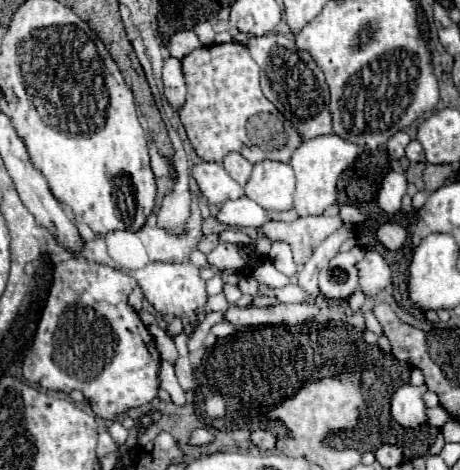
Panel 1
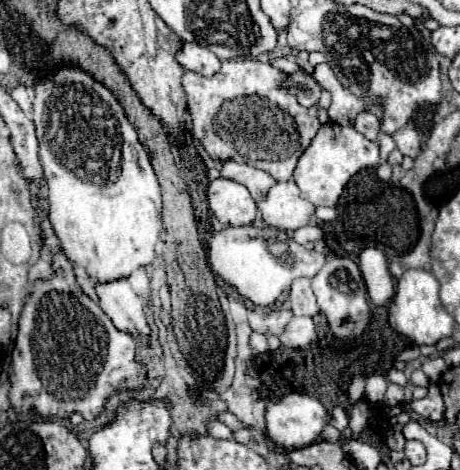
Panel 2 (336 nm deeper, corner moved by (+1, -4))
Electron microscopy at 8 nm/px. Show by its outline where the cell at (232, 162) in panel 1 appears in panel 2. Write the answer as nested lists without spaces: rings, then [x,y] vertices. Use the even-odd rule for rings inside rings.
[[[225,161],[223,163],[221,177],[245,185],[255,201],[261,201],[267,195],[267,191],[277,183],[269,173],[265,173],[261,169],[255,169],[255,167],[249,167],[249,165],[235,163],[235,161]]]

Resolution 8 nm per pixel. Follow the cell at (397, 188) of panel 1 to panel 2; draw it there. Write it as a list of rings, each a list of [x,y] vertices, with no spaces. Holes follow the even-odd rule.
[[[381,133],[379,135],[379,147],[381,147],[381,161],[387,161],[387,157],[389,157],[389,153],[397,147],[395,145],[395,141],[393,141],[393,137],[391,135],[387,135],[387,133]]]

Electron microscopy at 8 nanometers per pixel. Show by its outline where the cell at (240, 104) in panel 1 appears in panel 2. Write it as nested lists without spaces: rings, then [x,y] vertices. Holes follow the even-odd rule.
[[[227,59],[221,63],[221,69],[213,77],[203,77],[193,71],[185,71],[183,89],[187,93],[187,107],[193,123],[191,135],[205,147],[211,159],[233,159],[237,163],[247,163],[267,171],[277,181],[287,181],[293,177],[299,157],[319,131],[319,121],[315,107],[301,107],[293,95],[277,87],[279,79],[285,79],[283,71],[257,59]]]

